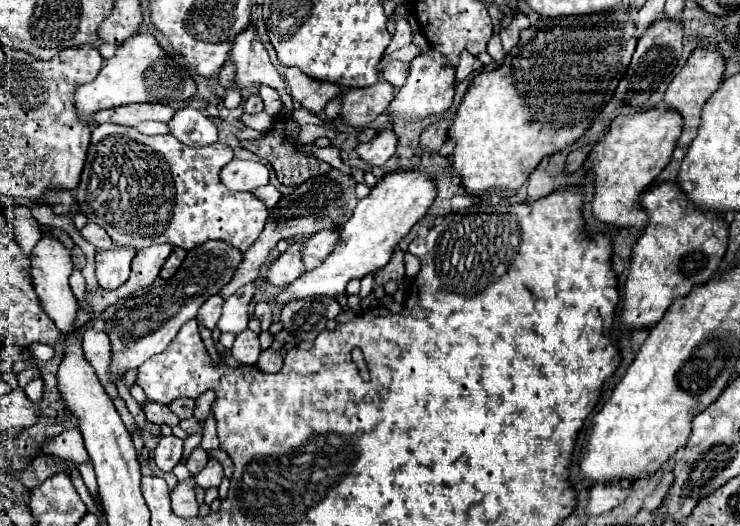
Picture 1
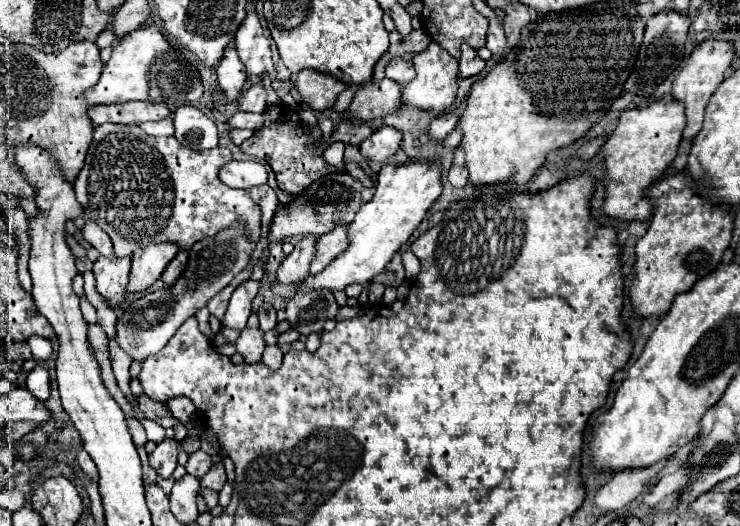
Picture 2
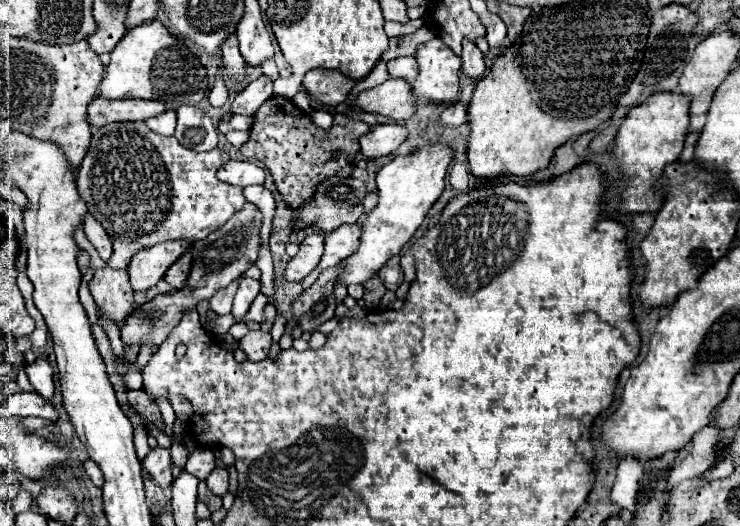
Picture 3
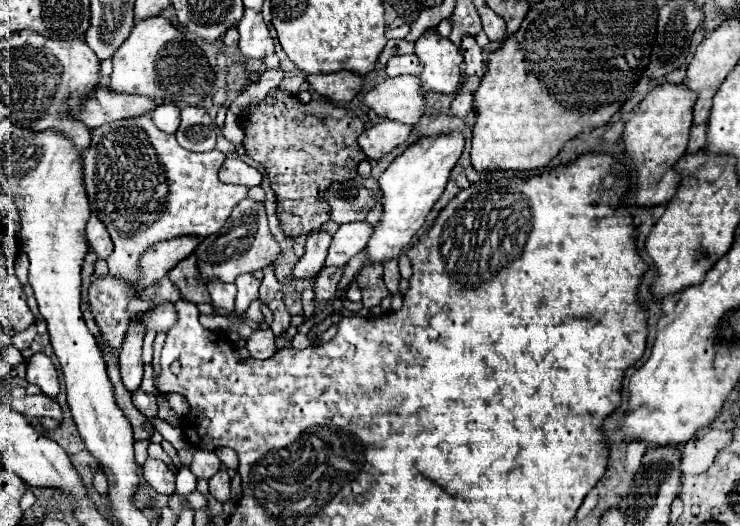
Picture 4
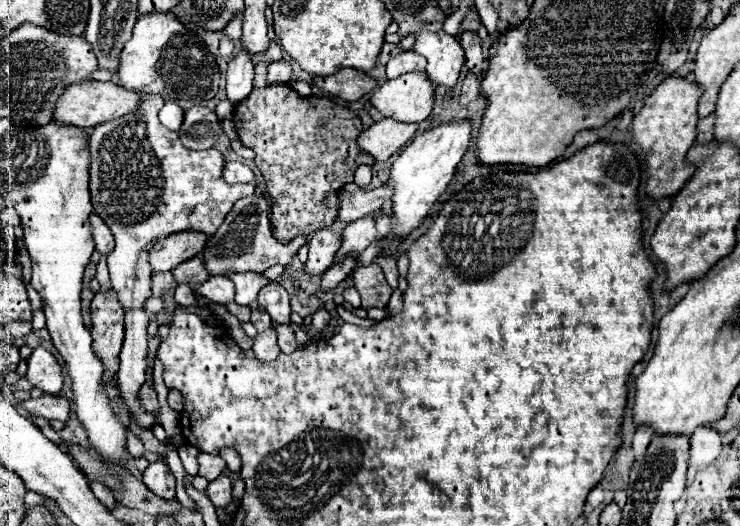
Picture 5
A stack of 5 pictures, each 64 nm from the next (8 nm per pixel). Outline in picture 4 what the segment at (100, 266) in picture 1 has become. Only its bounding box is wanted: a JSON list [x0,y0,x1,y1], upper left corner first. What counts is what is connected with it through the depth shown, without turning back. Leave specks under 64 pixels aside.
[88,274,157,350]

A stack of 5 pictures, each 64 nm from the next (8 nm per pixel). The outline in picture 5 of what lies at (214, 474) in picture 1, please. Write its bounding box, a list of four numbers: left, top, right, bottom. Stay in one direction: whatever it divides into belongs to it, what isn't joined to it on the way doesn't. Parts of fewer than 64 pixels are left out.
[204,474,232,508]

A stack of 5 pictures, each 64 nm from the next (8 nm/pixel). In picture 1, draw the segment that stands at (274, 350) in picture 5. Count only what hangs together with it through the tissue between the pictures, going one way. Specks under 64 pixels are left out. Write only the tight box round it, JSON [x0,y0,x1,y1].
[232,330,260,366]

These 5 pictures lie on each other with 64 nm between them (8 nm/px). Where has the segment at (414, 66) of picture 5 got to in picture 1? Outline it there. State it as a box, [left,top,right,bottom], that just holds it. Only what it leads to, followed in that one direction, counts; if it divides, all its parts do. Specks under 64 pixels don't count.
[382,60,408,88]

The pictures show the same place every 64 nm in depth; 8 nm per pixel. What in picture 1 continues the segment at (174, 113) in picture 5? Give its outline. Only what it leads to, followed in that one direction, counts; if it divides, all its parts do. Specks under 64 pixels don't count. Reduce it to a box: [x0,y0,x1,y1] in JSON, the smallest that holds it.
[136,122,168,136]

